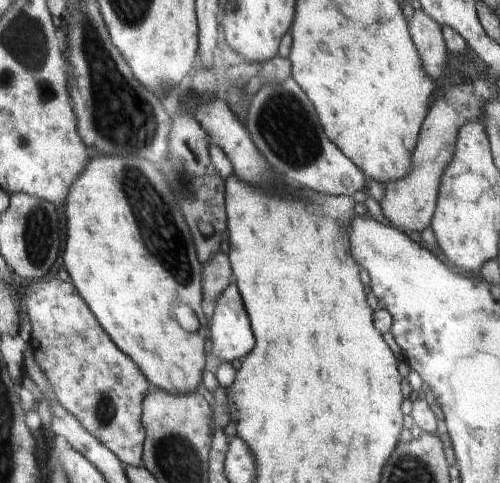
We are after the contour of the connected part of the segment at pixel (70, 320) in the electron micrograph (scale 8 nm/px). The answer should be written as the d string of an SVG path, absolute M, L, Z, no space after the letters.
M57 276L35 282L26 292L25 306L34 325L31 344L63 407L113 450L125 466L146 465L144 403L154 389L146 372L111 339L74 283Z

